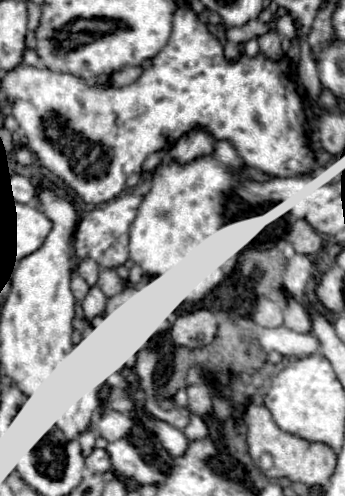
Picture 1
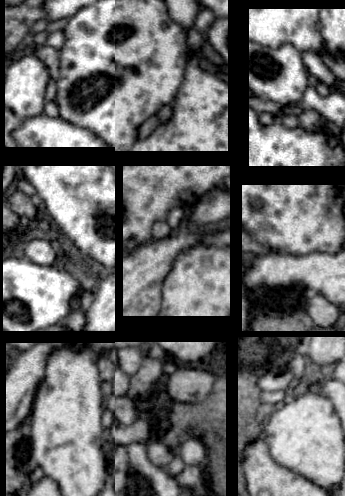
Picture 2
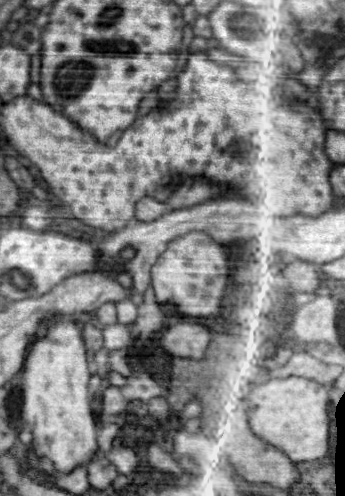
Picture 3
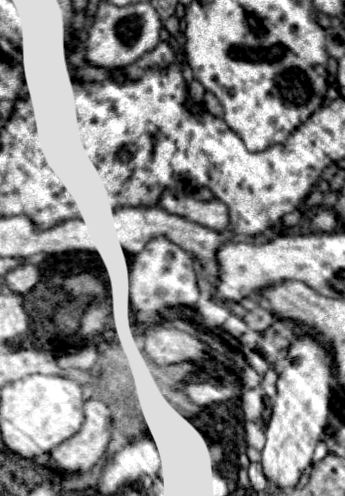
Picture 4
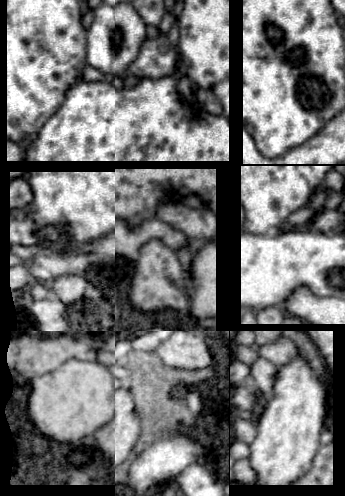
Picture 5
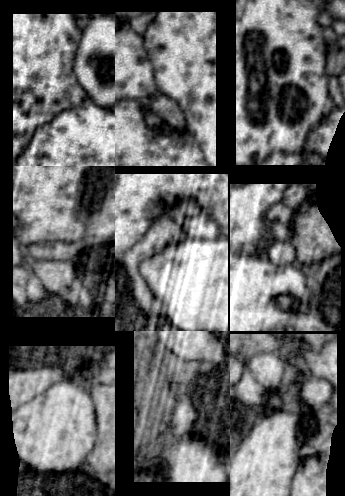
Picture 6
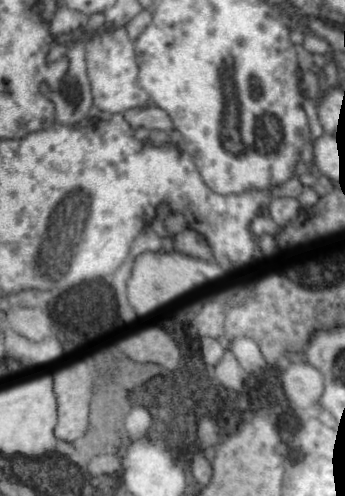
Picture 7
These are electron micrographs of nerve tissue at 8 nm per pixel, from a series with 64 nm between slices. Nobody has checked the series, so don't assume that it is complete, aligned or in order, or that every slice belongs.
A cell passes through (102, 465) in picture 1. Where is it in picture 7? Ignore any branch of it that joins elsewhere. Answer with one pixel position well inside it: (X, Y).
(202, 470)

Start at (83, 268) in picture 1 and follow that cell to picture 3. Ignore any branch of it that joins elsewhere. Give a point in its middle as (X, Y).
(106, 314)

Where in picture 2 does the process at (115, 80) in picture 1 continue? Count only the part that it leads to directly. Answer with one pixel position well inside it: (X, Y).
(144, 130)

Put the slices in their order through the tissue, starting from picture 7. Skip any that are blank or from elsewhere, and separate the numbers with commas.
7, 6, 5, 4, 3, 2, 1

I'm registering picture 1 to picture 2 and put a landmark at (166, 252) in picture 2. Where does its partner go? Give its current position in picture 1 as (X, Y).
(139, 202)

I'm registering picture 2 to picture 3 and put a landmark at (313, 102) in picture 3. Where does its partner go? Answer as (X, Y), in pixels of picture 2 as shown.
(340, 130)

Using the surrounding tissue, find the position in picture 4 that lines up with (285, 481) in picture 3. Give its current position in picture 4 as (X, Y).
(47, 476)

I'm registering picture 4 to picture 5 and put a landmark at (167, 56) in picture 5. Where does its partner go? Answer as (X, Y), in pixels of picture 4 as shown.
(175, 54)

